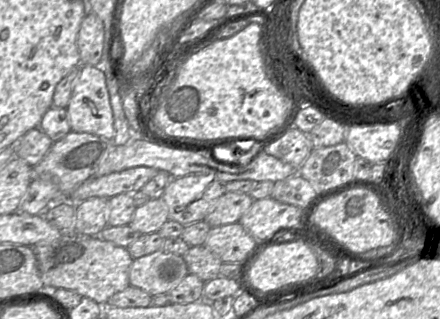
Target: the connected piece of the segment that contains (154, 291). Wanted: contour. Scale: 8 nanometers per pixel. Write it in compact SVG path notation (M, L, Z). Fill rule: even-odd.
M159 250L132 261L129 285L150 296L168 294L188 274L183 256Z

